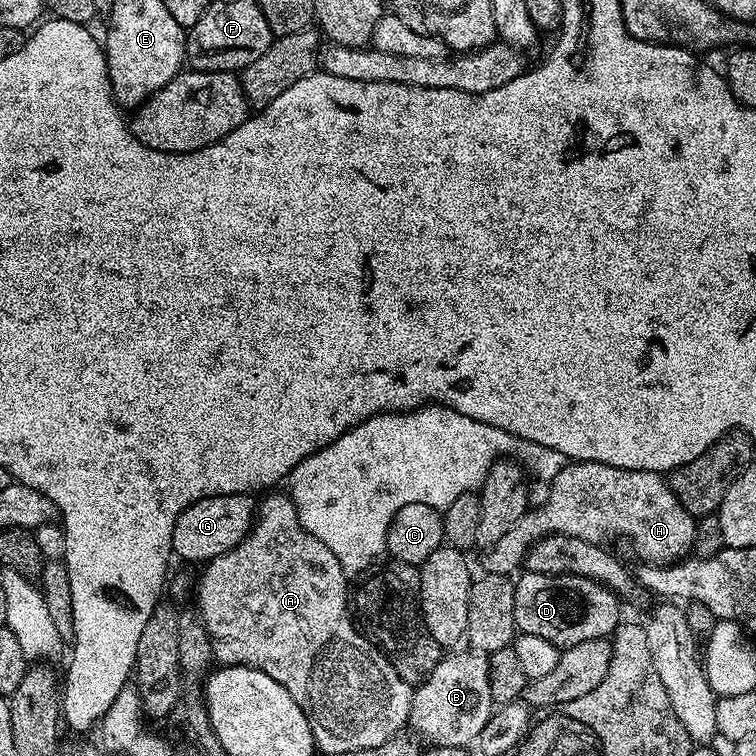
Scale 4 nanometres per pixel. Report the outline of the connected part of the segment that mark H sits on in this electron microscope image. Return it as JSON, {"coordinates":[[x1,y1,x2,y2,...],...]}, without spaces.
{"coordinates":[[589,460,568,462,546,491,548,497,537,508,529,507,485,551,488,552,484,556,485,573,511,577,523,565,529,546,554,532,582,538,591,544,604,544,607,536,621,536,632,543,633,550,646,564,675,564,692,552,697,517,686,511,661,473,622,470]]}

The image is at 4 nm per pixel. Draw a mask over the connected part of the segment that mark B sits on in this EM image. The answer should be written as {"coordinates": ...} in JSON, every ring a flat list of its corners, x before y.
{"coordinates":[[453,651,434,666,434,670,421,684,415,685,407,727,421,741,437,748,468,748,479,741,482,726,491,718,494,701,490,692,490,666,483,652]]}

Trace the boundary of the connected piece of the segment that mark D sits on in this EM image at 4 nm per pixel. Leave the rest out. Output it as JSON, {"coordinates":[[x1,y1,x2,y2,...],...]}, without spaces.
{"coordinates":[[521,571,520,580,515,581,514,590,514,622,520,632,538,634,538,638,546,638,546,642,554,642,556,647,563,650,578,646,578,642,590,642,590,638,608,638,620,627,621,597,606,586,581,576,547,576]]}

